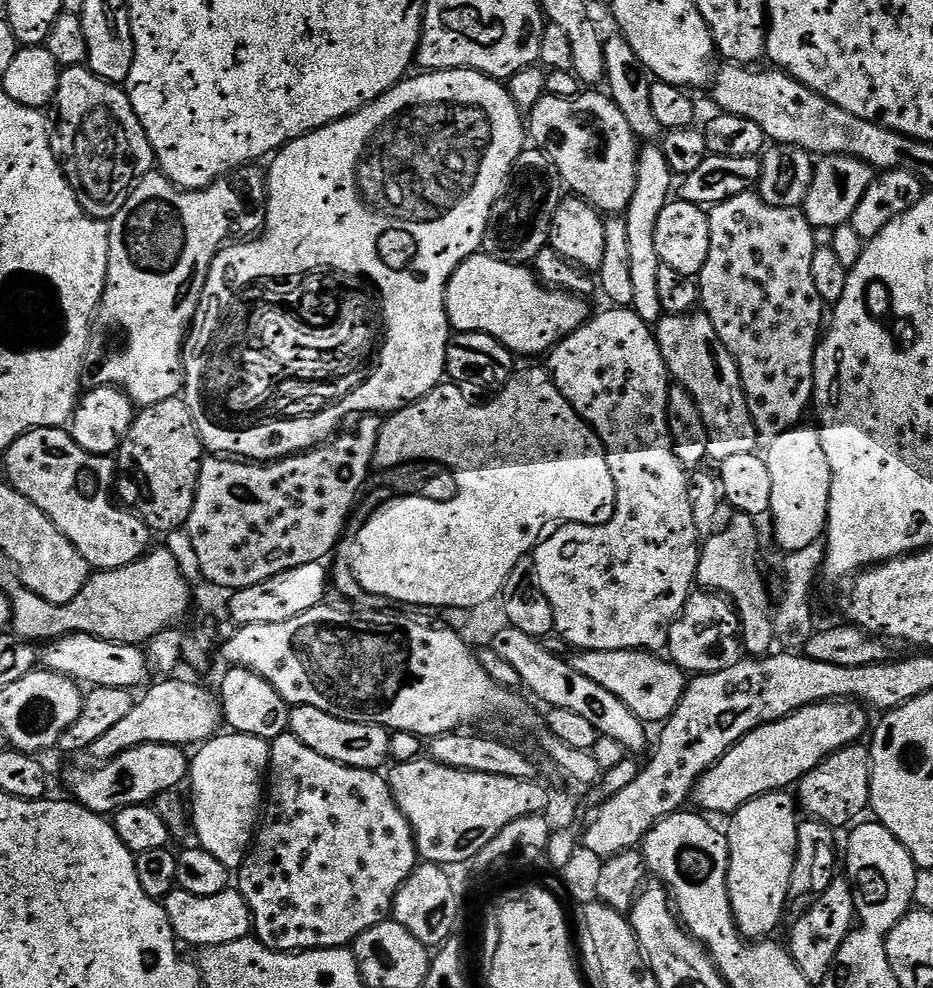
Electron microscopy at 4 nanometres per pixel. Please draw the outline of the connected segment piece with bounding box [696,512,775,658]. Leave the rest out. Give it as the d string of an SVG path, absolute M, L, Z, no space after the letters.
M733 513L726 528L721 527L705 539L701 547L697 585L704 590L724 593L737 611L743 649L754 658L769 655L775 645L774 602L758 564L758 532L755 519L744 513Z

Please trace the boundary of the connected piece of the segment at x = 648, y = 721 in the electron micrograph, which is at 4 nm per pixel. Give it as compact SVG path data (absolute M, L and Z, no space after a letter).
M590 650L577 651L576 657L571 657L570 663L578 674L590 678L590 682L598 682L602 690L610 690L618 702L628 707L645 725L663 725L669 720L687 688L689 677L672 660L660 654L653 654L643 650Z

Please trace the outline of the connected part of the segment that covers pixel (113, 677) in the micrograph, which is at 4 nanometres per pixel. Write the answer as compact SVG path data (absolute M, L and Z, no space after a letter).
M71 632L51 641L45 648L48 649L42 652L43 667L49 672L69 676L81 686L136 690L139 684L149 683L150 665L145 649L135 644L119 644L90 634Z

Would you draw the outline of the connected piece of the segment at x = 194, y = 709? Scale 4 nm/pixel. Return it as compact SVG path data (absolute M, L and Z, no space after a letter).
M176 678L161 679L164 680L161 684L153 683L147 689L149 692L133 703L130 714L126 714L122 722L106 730L106 734L102 734L102 738L92 744L90 756L96 762L112 760L118 754L143 744L199 746L221 731L222 713L217 693L200 684L191 684L188 680L172 679Z

